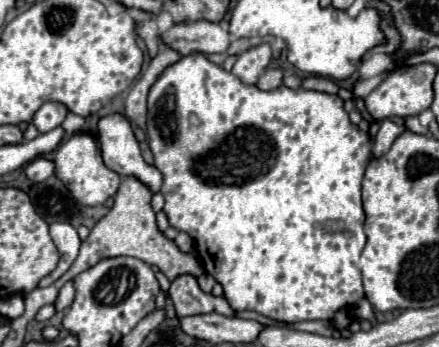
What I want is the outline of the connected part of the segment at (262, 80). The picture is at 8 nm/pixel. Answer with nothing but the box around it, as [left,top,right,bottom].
[256,68,284,90]

